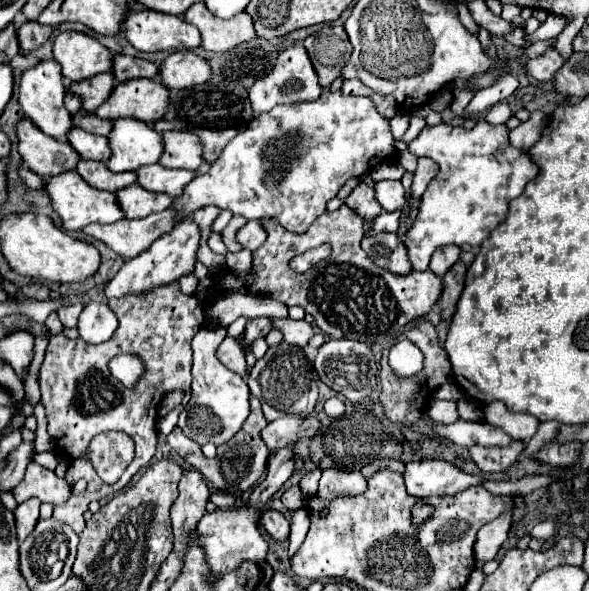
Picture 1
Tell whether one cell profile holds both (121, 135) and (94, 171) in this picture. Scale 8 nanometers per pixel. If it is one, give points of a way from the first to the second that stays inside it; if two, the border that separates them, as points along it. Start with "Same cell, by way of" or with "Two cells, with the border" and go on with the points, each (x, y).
Two cells, with the border (106, 163), (106, 166), (108, 166), (108, 168), (115, 173), (136, 171)

